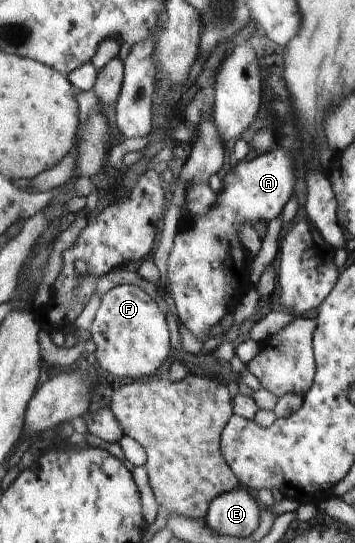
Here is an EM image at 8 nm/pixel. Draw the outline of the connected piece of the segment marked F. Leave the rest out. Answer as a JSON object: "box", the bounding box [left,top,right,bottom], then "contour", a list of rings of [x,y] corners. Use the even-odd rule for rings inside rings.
{"box":[89,285,171,379],"contour":[[[118,285],[101,296],[89,333],[96,345],[94,352],[99,365],[119,378],[137,379],[139,375],[155,373],[171,349],[165,315],[149,294],[135,285]]]}

